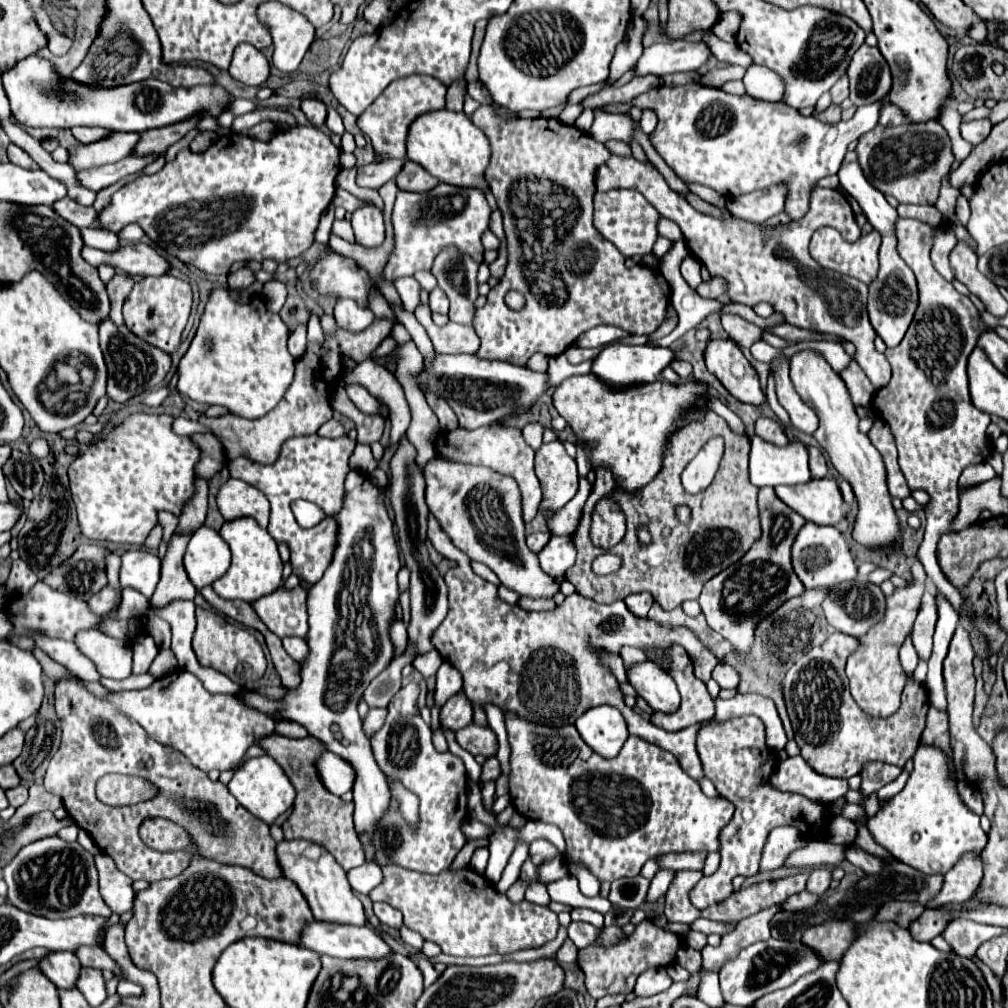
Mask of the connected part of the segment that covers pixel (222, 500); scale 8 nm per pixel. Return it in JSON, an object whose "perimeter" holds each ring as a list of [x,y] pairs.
{"perimeter":[[[228,479],[220,487],[216,503],[226,521],[238,517],[254,517],[258,525],[266,529],[270,505],[266,503],[266,495],[262,495],[258,487],[252,487],[240,479]]]}

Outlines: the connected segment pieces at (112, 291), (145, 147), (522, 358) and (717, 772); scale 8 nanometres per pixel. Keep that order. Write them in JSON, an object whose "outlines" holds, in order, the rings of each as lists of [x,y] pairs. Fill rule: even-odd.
{"outlines":[[[[116,273],[114,279],[106,285],[108,295],[110,295],[110,319],[114,323],[118,323],[118,327],[124,325],[124,319],[122,319],[122,303],[128,297],[132,285],[134,285],[134,279],[130,275],[124,275],[124,273]]],[[[194,117],[194,119],[182,121],[182,123],[174,123],[174,125],[168,125],[168,127],[144,131],[142,137],[140,137],[140,141],[136,143],[132,155],[146,157],[146,155],[166,153],[166,149],[168,149],[170,145],[174,145],[176,141],[180,141],[190,129],[194,129],[198,121],[200,121],[200,117]]],[[[482,105],[472,123],[484,131],[490,141],[490,163],[484,171],[484,179],[490,185],[498,201],[498,209],[504,215],[504,233],[508,249],[508,265],[500,283],[490,289],[486,305],[474,311],[472,325],[480,337],[480,349],[474,353],[488,361],[508,361],[524,367],[534,353],[556,357],[564,353],[582,333],[596,325],[616,325],[630,333],[654,333],[666,317],[670,289],[666,279],[644,265],[628,269],[624,255],[604,239],[592,225],[592,197],[596,193],[596,171],[610,159],[610,151],[604,143],[598,143],[592,135],[562,125],[556,119],[514,119],[514,123],[502,123],[496,117],[492,105]],[[516,289],[526,297],[526,305],[520,311],[512,311],[504,303],[504,295]]],[[[744,715],[744,717],[736,717],[736,719],[728,719],[728,721],[714,721],[714,719],[704,721],[704,725],[698,731],[696,747],[698,747],[702,765],[704,765],[704,775],[714,783],[714,787],[718,789],[718,793],[722,797],[726,797],[728,801],[732,801],[736,805],[736,813],[734,813],[732,821],[722,831],[722,839],[720,839],[720,843],[722,843],[722,847],[720,847],[722,863],[720,863],[720,869],[714,875],[710,875],[710,877],[702,877],[698,881],[698,885],[694,887],[694,891],[690,893],[690,901],[698,909],[704,909],[704,907],[710,907],[710,905],[720,903],[722,899],[730,897],[730,893],[734,891],[732,889],[732,879],[736,875],[746,875],[748,877],[748,875],[758,873],[762,847],[764,847],[766,837],[770,835],[772,829],[776,829],[780,825],[796,825],[804,837],[810,837],[812,829],[816,829],[816,837],[820,837],[820,835],[824,835],[826,821],[828,821],[830,813],[826,809],[818,809],[818,803],[808,801],[802,795],[782,793],[782,791],[774,791],[770,787],[768,779],[770,779],[770,775],[774,773],[774,769],[778,765],[778,755],[766,747],[766,743],[764,743],[764,723],[756,715]],[[804,811],[822,811],[822,813],[826,813],[826,821],[820,823],[820,819],[818,819],[816,823],[812,823],[810,817],[804,815]]]]}

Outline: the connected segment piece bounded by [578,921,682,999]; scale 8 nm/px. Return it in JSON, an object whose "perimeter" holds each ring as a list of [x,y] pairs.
{"perimeter":[[[642,921],[636,925],[636,931],[622,943],[616,943],[610,949],[604,947],[584,947],[578,951],[578,965],[586,975],[586,989],[594,999],[616,993],[632,993],[636,975],[652,967],[666,967],[674,961],[674,953],[680,947],[680,937],[676,933],[666,933],[662,927],[652,921]]]}

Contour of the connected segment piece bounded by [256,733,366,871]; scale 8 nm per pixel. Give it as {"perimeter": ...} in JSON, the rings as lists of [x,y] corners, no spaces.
{"perimeter":[[[272,733],[268,737],[258,739],[256,745],[260,745],[266,751],[266,755],[270,755],[284,769],[290,783],[296,783],[294,811],[288,817],[288,821],[282,825],[284,839],[288,839],[288,841],[290,839],[308,839],[308,841],[314,841],[314,843],[326,847],[334,855],[334,859],[342,865],[342,869],[346,869],[346,871],[364,865],[366,855],[364,855],[360,839],[356,837],[354,821],[352,821],[354,803],[346,803],[340,797],[330,795],[330,791],[326,791],[322,787],[322,783],[316,775],[314,761],[322,753],[322,745],[310,737],[288,739],[288,737],[282,737],[278,733]]]}

